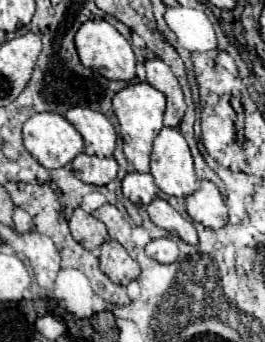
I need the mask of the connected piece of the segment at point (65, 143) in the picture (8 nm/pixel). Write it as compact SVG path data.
M54 112L34 114L26 120L22 134L26 150L44 168L62 168L84 150L78 130L64 116Z

